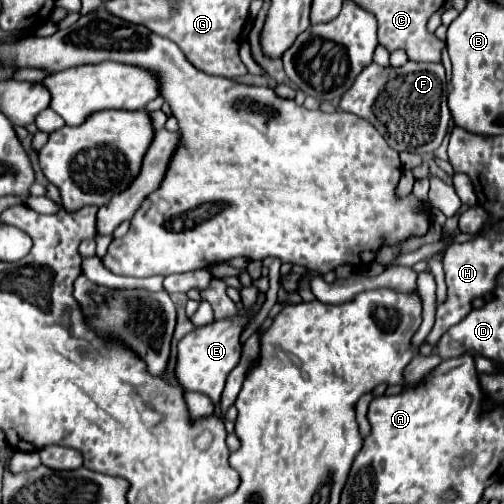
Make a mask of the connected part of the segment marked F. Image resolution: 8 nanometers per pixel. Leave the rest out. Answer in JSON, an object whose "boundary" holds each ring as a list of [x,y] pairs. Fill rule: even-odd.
{"boundary":[[[407,62],[405,66],[393,68],[393,66],[379,66],[369,64],[361,76],[353,82],[353,88],[341,96],[339,110],[351,112],[369,124],[373,124],[381,134],[385,128],[387,144],[397,152],[411,152],[411,154],[431,154],[439,144],[443,142],[443,136],[447,132],[447,124],[451,118],[451,112],[447,108],[447,80],[445,80],[445,68],[441,62],[437,64],[413,64]],[[401,74],[401,82],[395,84],[395,78]],[[417,108],[417,116],[413,118],[411,112]]]}

